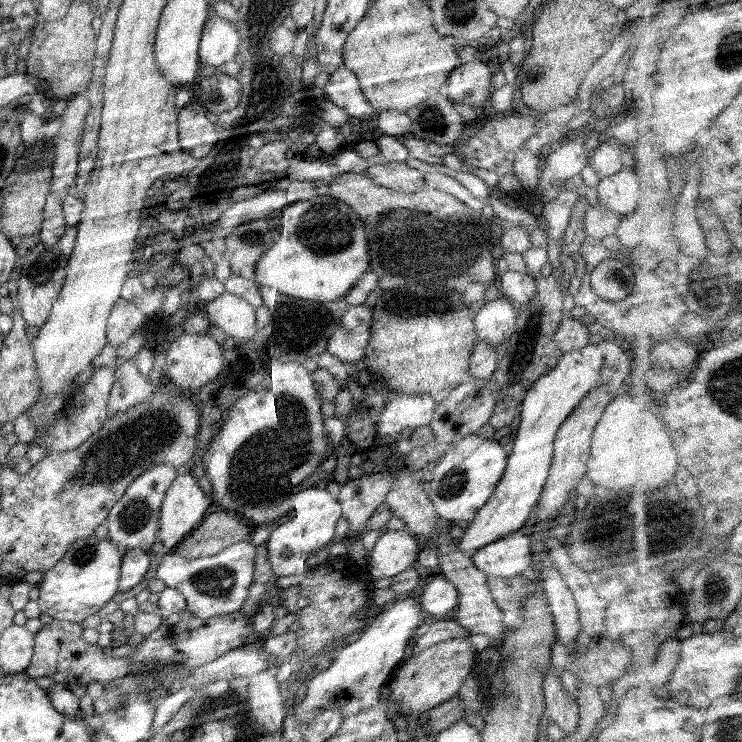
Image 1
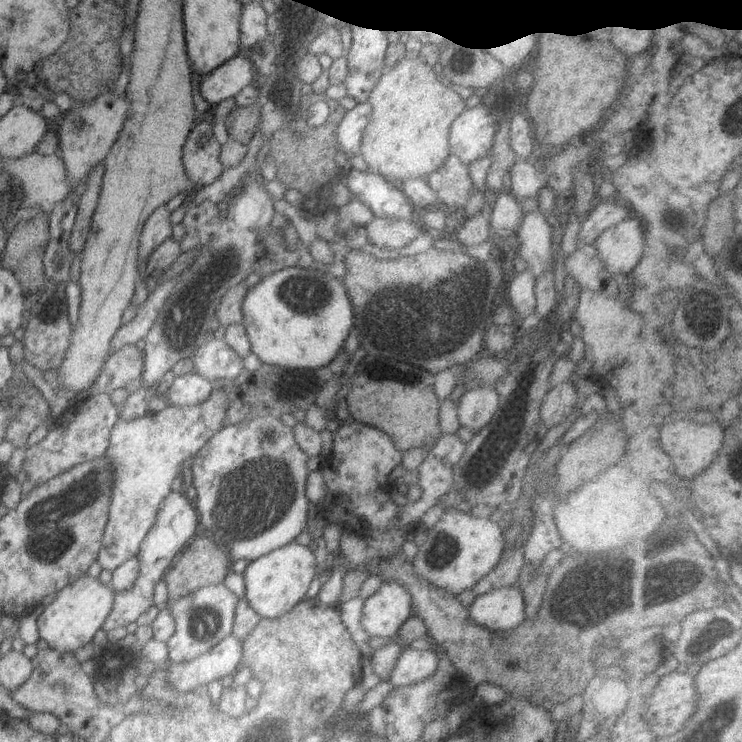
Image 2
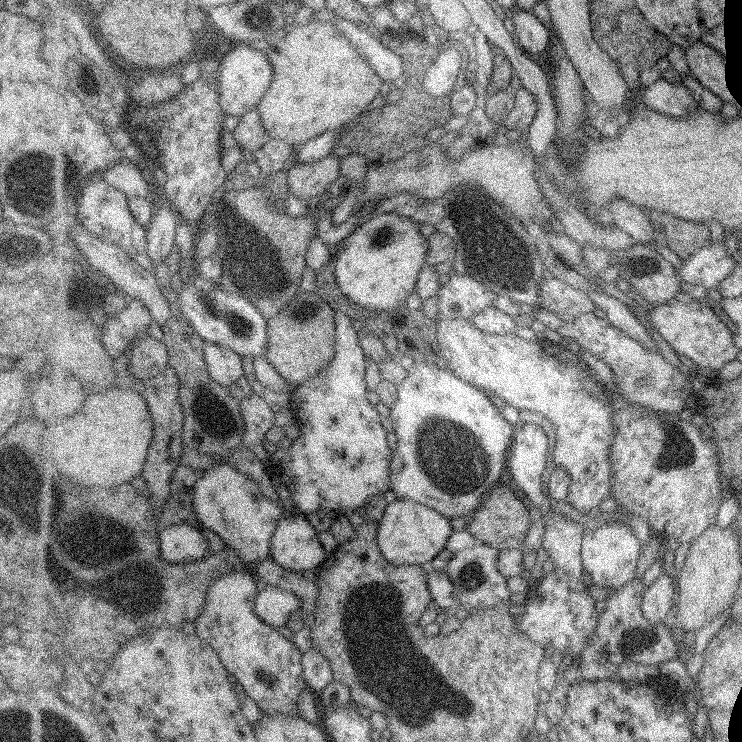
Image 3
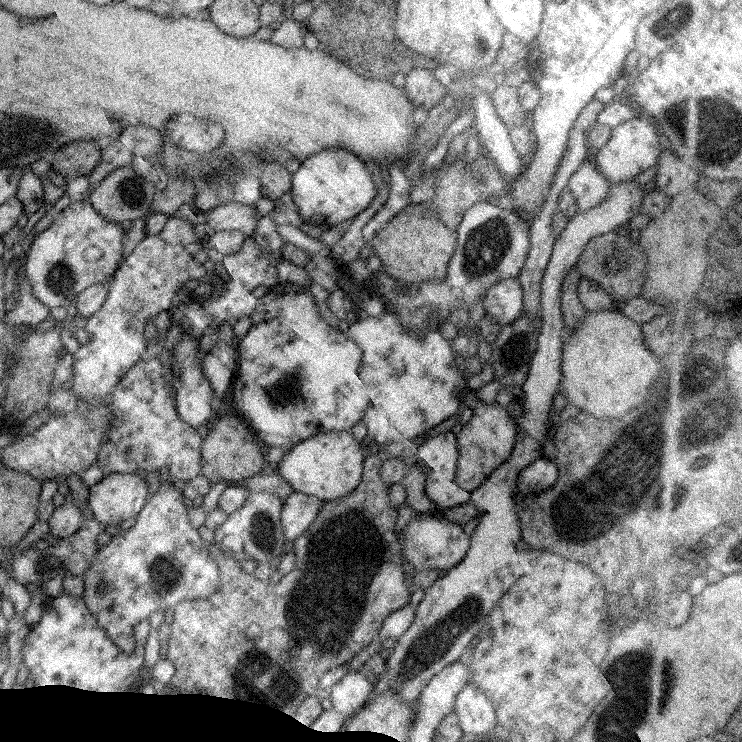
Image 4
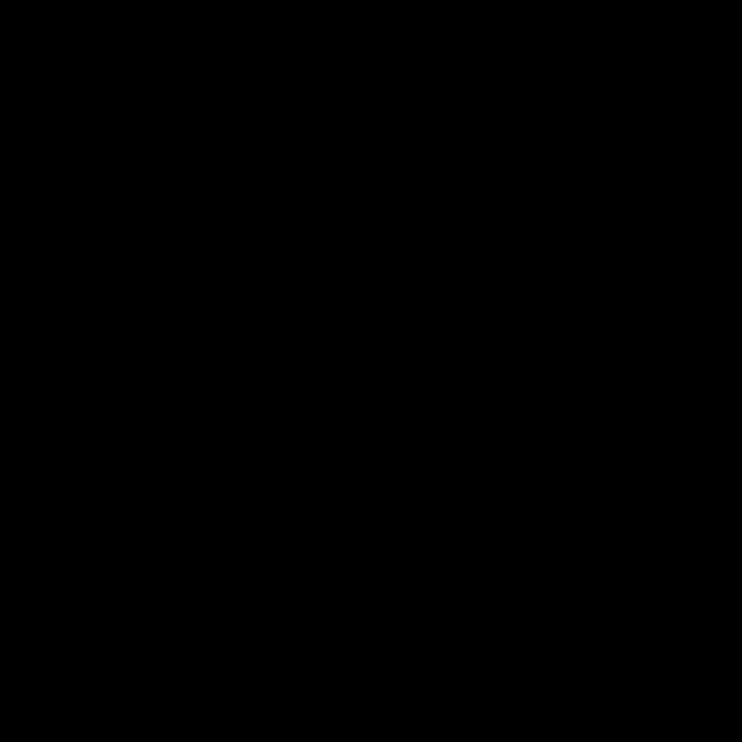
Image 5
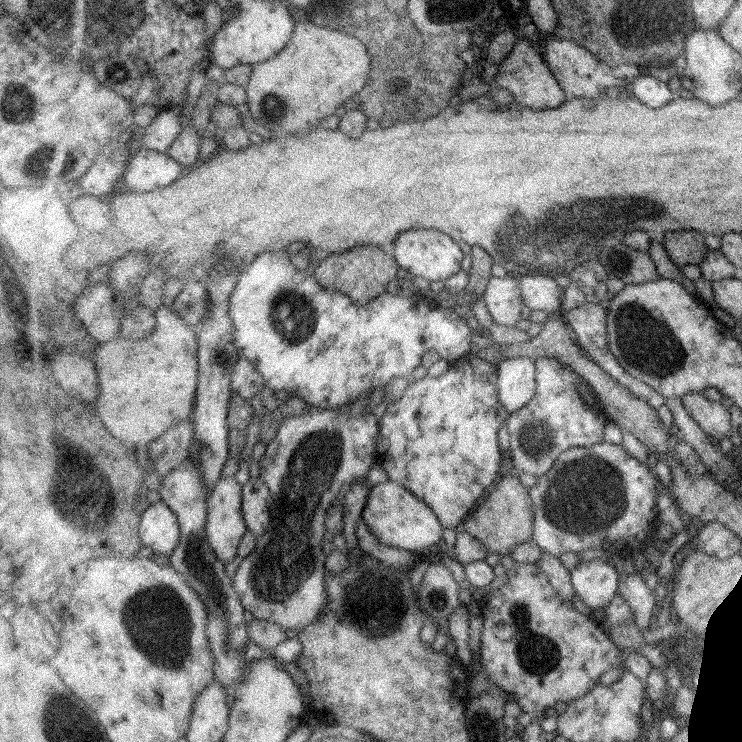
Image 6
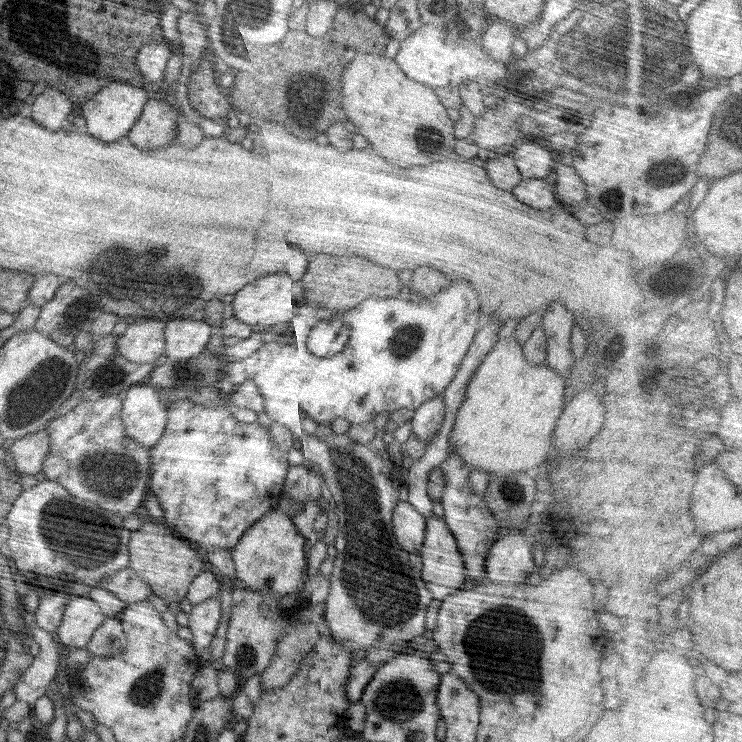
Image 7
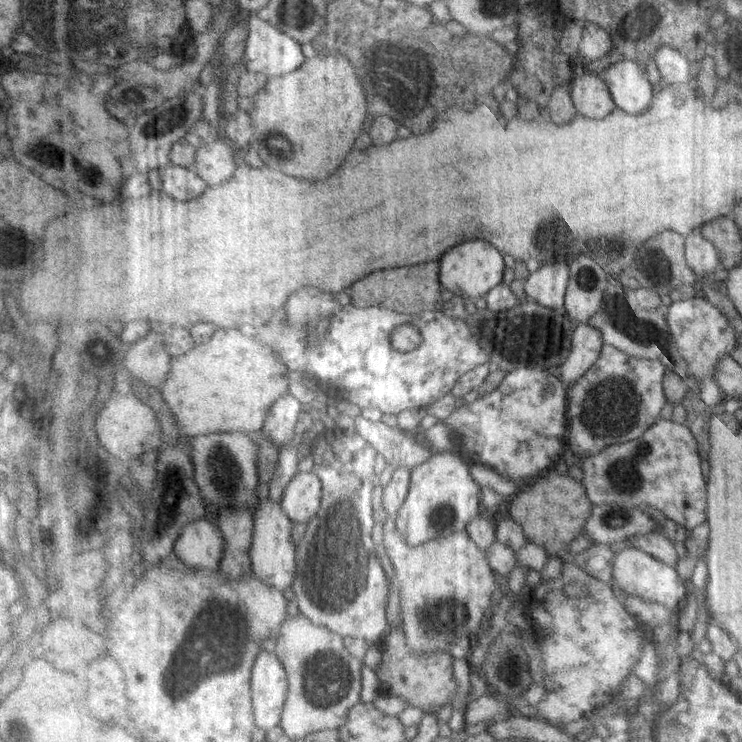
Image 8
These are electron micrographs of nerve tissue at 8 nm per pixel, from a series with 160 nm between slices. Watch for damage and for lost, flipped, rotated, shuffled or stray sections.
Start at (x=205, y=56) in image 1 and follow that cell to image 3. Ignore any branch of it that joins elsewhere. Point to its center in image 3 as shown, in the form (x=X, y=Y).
(x=533, y=37)

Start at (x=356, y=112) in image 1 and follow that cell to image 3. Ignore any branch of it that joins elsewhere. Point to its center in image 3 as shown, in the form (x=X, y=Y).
(x=390, y=66)

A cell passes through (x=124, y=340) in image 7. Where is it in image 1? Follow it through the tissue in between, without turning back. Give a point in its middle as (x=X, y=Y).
(x=235, y=317)

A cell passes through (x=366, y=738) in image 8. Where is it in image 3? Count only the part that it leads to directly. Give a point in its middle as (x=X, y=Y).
(x=351, y=734)

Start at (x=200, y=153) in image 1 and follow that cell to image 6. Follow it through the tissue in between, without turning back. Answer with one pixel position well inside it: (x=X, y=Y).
(x=528, y=78)

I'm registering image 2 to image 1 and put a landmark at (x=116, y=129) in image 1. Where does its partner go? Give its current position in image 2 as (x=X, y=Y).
(x=128, y=148)

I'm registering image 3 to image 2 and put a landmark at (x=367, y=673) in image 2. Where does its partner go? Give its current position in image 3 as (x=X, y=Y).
(x=305, y=616)

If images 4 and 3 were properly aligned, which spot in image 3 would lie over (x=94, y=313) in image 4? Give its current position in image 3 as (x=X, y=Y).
(x=666, y=371)

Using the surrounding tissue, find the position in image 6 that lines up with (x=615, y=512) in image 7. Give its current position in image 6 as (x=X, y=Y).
(x=65, y=495)

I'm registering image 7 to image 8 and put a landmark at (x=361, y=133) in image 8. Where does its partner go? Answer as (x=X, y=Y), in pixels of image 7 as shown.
(x=355, y=137)

